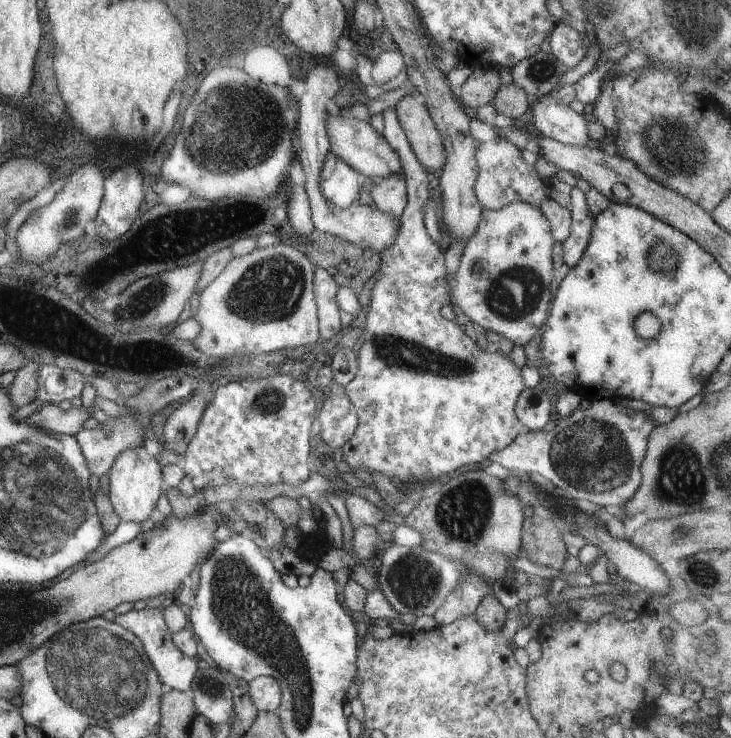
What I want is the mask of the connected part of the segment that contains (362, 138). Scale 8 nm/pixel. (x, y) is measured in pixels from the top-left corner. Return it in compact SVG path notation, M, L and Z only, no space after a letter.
M349 108L342 109L338 116L327 114L326 125L330 154L348 164L362 177L384 179L395 173L402 174L396 152L390 148L382 135L377 134L377 131L371 127L368 121L360 121L349 115Z

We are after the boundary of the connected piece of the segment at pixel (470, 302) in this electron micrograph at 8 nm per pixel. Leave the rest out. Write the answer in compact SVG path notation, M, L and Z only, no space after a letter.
M514 202L498 211L484 209L481 213L481 222L475 236L468 242L468 244L466 244L464 252L462 252L460 268L458 268L452 286L447 293L447 300L452 305L460 307L462 312L465 315L468 315L470 321L480 325L486 332L494 332L495 334L501 335L503 338L509 339L510 342L512 342L512 345L525 348L528 342L531 342L534 338L538 338L538 331L548 319L549 304L553 298L550 293L550 283L553 278L553 272L556 270L553 266L552 259L552 248L555 243L550 222L545 218L540 209L536 209L526 202Z

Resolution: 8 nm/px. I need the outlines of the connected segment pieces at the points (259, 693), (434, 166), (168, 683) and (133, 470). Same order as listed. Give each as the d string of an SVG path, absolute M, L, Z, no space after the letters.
M259 674L248 682L248 694L259 712L273 712L281 703L282 690L278 680Z
M407 95L395 106L395 112L412 151L427 173L443 169L447 153L427 106Z
M147 606L142 610L133 609L126 612L126 614L116 615L115 621L140 638L144 650L156 668L165 689L176 689L179 691L191 690L191 682L201 663L186 656L176 644L174 644L173 634L170 632L163 611L161 611L160 608L150 608Z
M144 446L138 449L128 448L121 453L110 468L110 490L108 492L110 503L118 518L124 522L141 522L155 514L157 501L163 494L162 466L158 464L155 457L148 454Z

